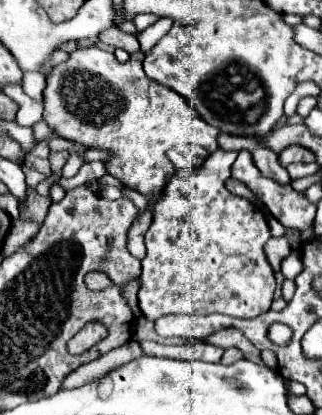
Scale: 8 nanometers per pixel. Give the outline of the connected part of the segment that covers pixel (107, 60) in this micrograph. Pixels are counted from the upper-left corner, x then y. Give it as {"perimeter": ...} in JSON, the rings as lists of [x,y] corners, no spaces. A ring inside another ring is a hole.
{"perimeter":[[[80,48],[70,54],[70,58],[54,68],[54,74],[46,78],[46,90],[44,90],[44,120],[46,124],[56,130],[58,136],[72,140],[82,146],[92,146],[92,148],[106,148],[112,150],[114,156],[106,162],[108,174],[118,178],[124,186],[136,188],[148,198],[148,208],[146,212],[139,215],[137,221],[131,226],[127,235],[127,247],[132,255],[142,260],[146,255],[144,236],[152,222],[152,208],[156,202],[154,192],[162,190],[166,182],[174,174],[174,166],[166,158],[166,150],[176,146],[178,140],[198,140],[206,142],[206,150],[214,152],[218,148],[216,136],[218,128],[206,124],[194,110],[192,106],[178,96],[172,90],[166,90],[166,86],[158,86],[156,82],[150,82],[144,76],[142,62],[138,60],[128,60],[128,62],[118,62],[114,54],[104,52],[100,48]]]}

